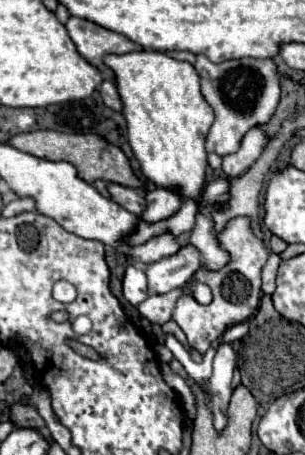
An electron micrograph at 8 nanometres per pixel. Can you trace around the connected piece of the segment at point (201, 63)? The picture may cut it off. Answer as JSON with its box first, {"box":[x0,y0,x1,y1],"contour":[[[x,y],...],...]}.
{"box":[195,55,281,157],"contour":[[[197,55],[195,69],[201,77],[201,93],[215,111],[215,121],[205,139],[205,149],[207,153],[217,153],[221,157],[235,153],[243,135],[251,127],[267,123],[279,103],[281,89],[275,63],[273,59],[231,59],[213,63],[205,55]]]}

